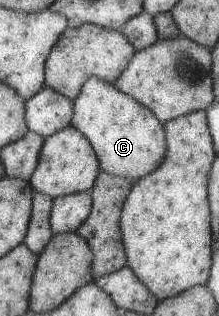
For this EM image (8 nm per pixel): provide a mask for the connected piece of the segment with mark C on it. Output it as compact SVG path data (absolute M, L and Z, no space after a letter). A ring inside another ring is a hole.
M93 76L81 87L81 93L74 98L73 128L77 128L93 146L102 172L127 178L133 182L154 171L165 156L165 129L154 114L128 94L117 90L113 84Z

